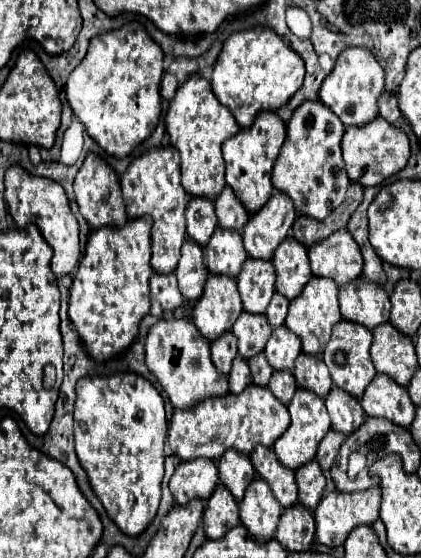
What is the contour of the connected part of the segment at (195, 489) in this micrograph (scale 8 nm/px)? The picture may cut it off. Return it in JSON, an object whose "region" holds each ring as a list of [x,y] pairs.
{"region":[[[199,458],[195,462],[179,462],[169,480],[171,494],[179,504],[187,504],[193,498],[207,500],[219,482],[215,462]]]}

